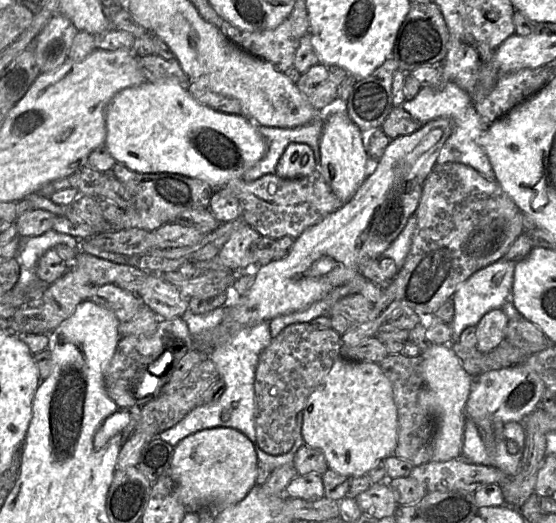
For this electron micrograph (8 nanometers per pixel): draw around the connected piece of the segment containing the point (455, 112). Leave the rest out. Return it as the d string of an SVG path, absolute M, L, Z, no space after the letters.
M440 81L436 86L421 87L412 99L405 100L401 106L420 124L441 117L449 118L453 122L454 129L441 147L436 164L462 163L488 179L495 179L489 158L480 144L480 136L490 123L477 113L472 98L465 90L453 82Z

